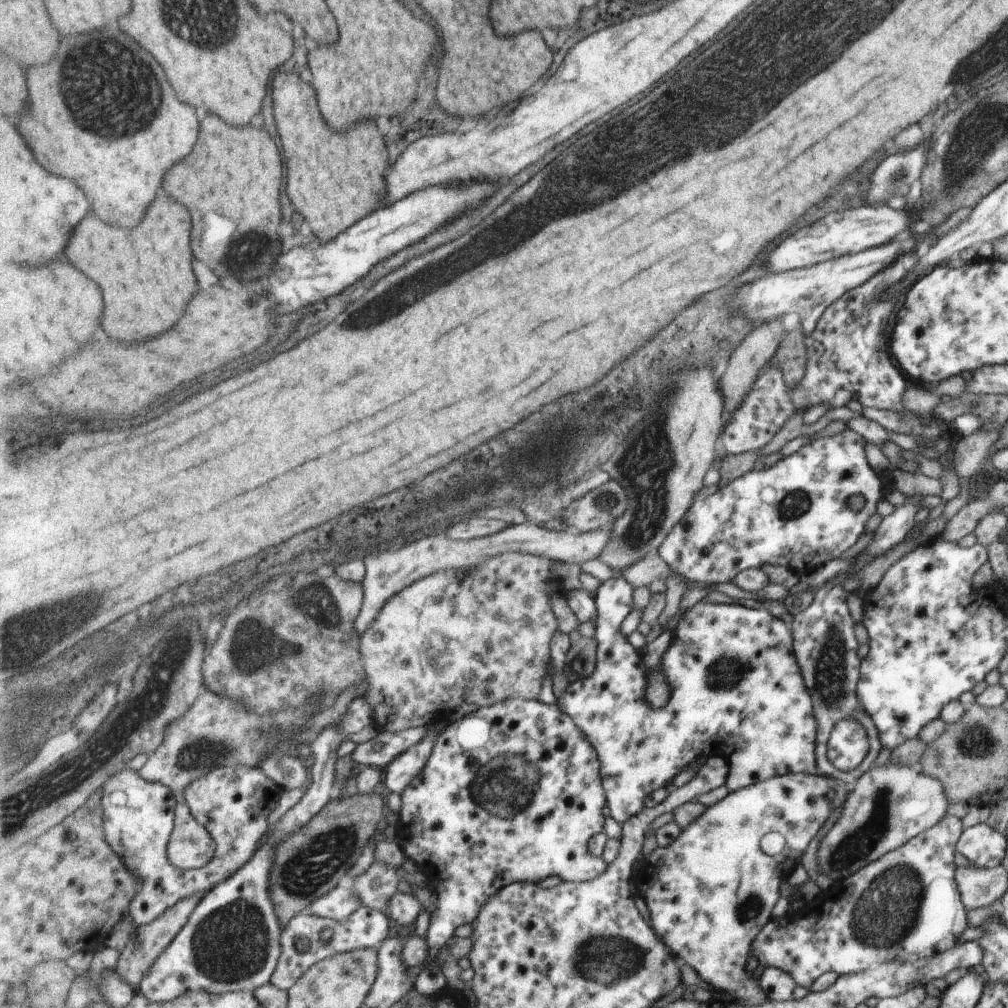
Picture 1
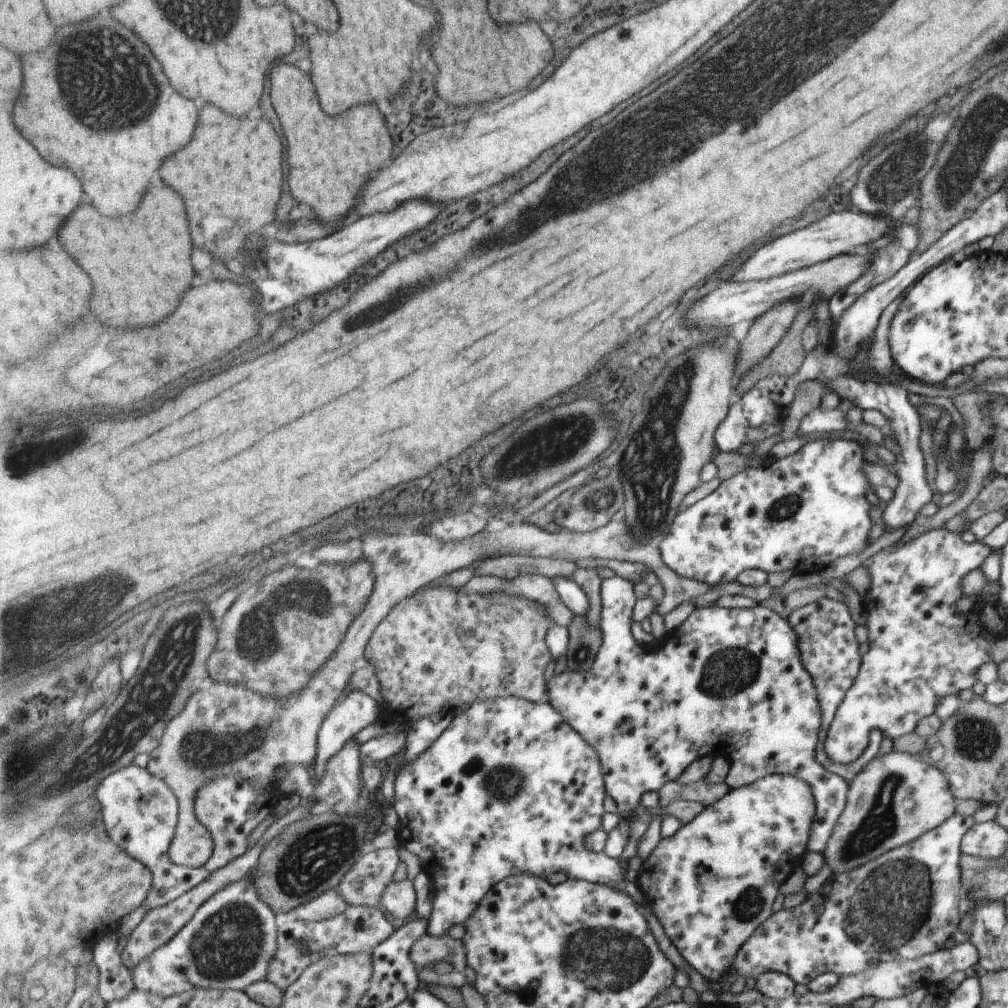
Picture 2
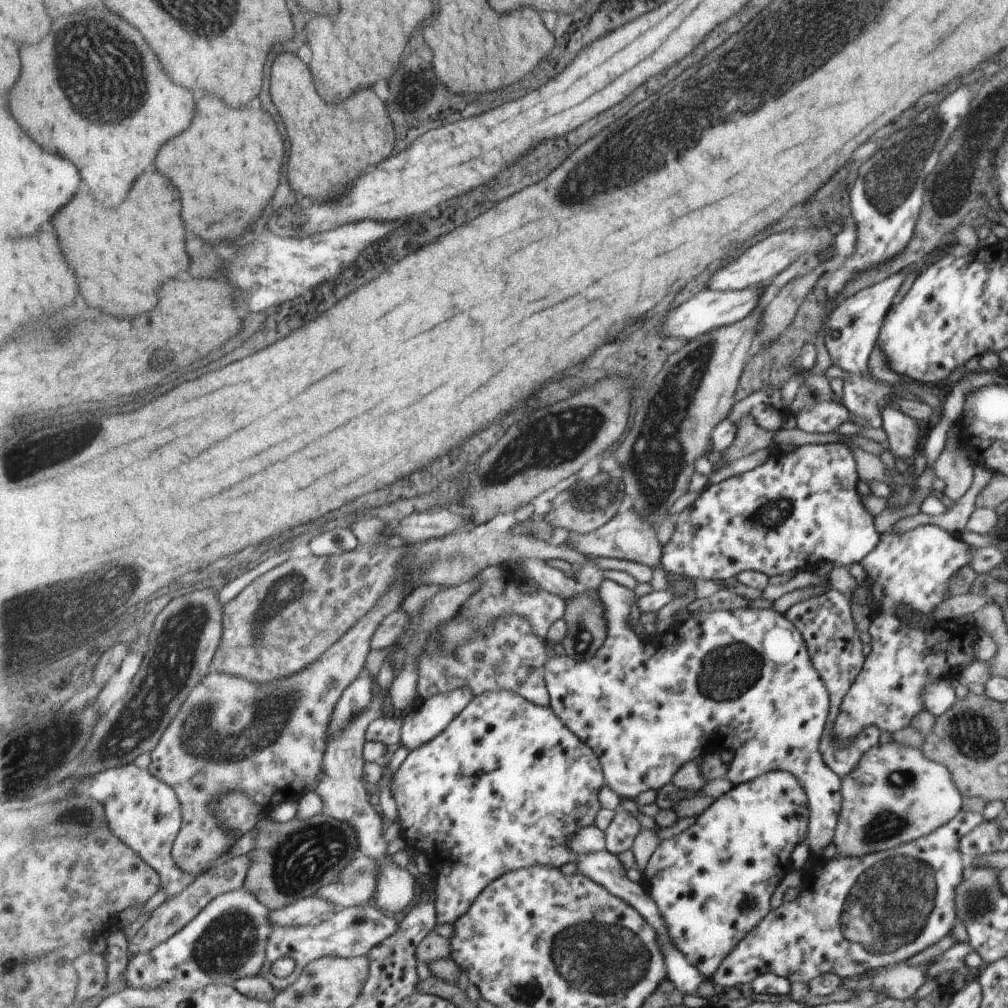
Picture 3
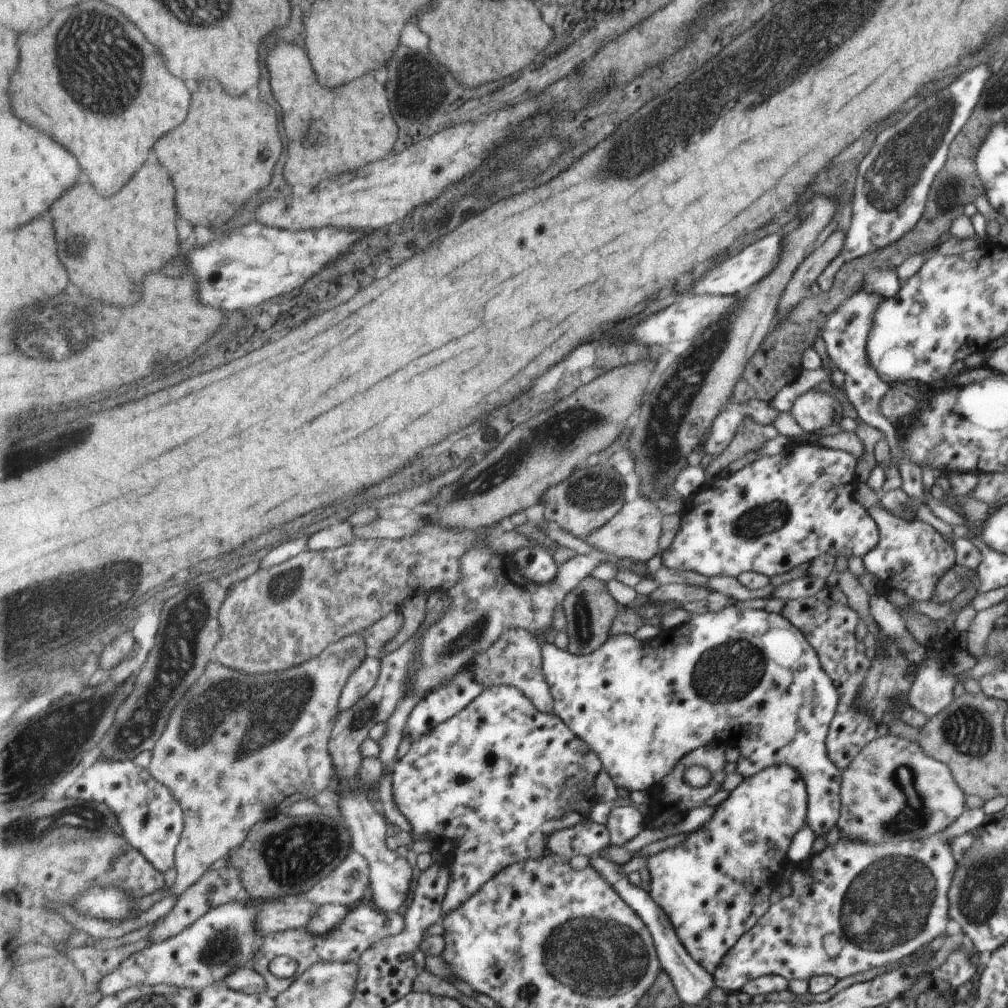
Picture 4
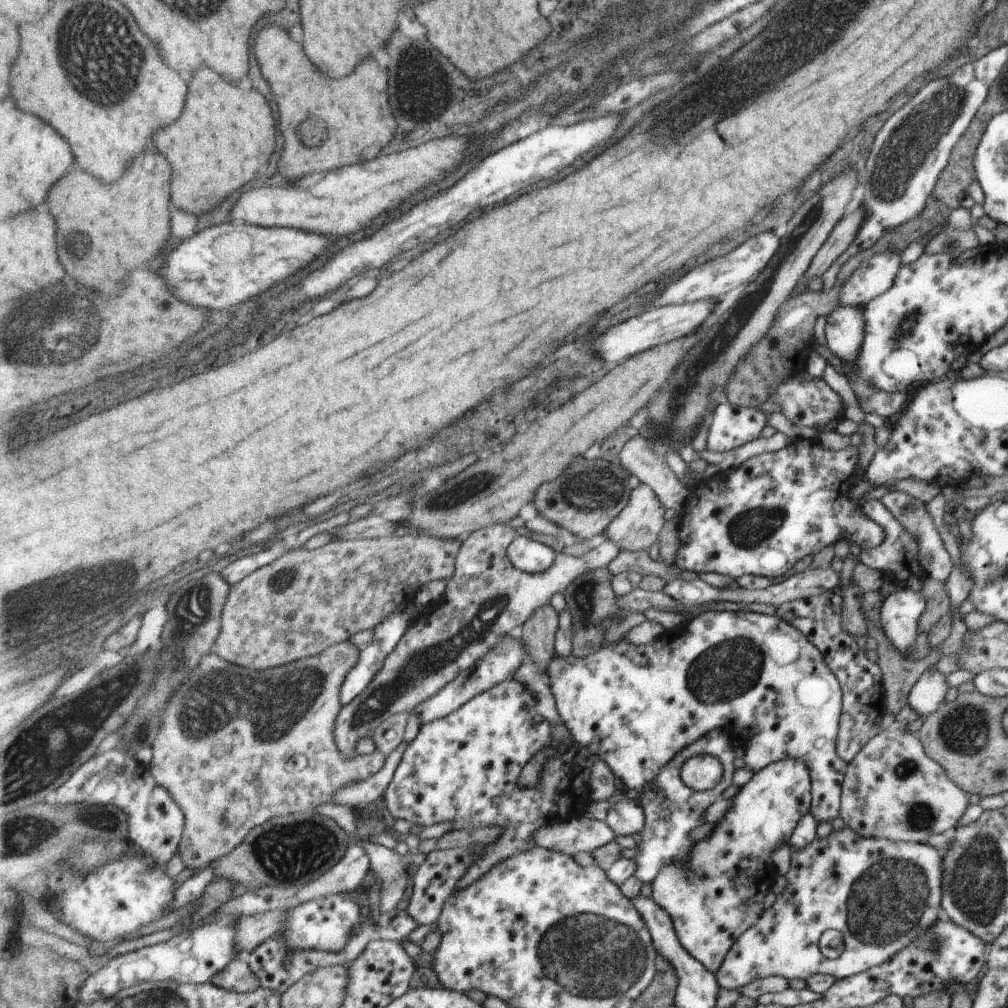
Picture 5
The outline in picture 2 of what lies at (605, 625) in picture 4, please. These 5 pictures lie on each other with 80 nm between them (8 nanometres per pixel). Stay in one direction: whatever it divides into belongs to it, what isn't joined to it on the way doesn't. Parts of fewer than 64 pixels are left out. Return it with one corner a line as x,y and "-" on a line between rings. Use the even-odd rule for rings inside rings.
575,615
568,629
568,670
572,673
590,671
603,642
601,630
599,627
591,628
585,615

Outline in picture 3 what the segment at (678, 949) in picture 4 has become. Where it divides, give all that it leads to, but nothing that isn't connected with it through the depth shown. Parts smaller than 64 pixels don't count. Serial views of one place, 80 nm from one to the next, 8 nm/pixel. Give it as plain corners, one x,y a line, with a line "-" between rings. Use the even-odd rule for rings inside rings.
499,690
475,697
437,738
411,751
395,773
391,789
398,804
402,837
413,849
422,847
432,863
439,924
457,922
493,880
511,870
537,864
561,868
575,862
581,874
603,884
651,924
664,954
668,982
682,995
694,995
705,976
677,951
667,936
665,922
647,885
642,881
631,882
629,876
626,878
625,866
616,855
608,851
577,854
567,844
581,828
595,825
597,812
601,810
599,792
605,785
600,756
561,721
551,705
537,706
511,690

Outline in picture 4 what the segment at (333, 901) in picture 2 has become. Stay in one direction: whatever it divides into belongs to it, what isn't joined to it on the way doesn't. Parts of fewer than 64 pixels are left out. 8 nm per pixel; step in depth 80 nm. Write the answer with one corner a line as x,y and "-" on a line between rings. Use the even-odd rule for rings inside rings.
303,896
297,900
269,903
260,913
257,929
263,938
290,929
305,929
319,910
319,905
305,900

